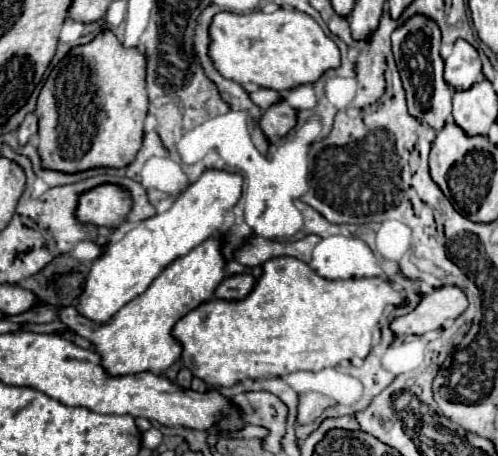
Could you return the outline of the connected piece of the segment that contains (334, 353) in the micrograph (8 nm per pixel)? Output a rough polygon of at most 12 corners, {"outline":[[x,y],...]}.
{"outline":[[264,264],[176,326],[210,386],[366,358],[386,278]]}

